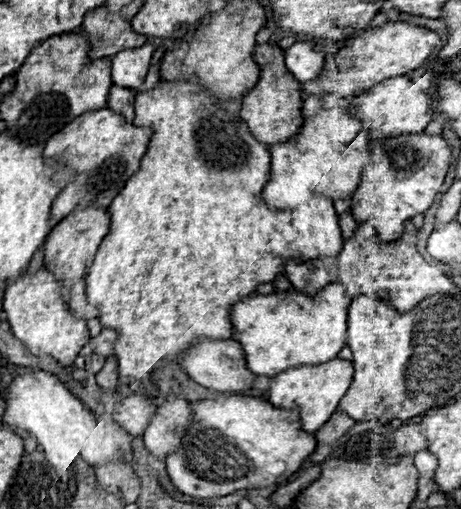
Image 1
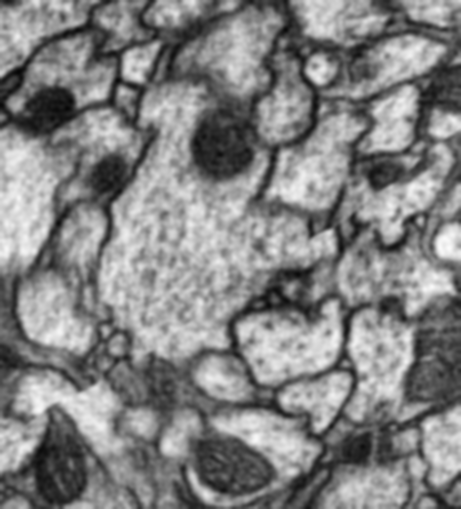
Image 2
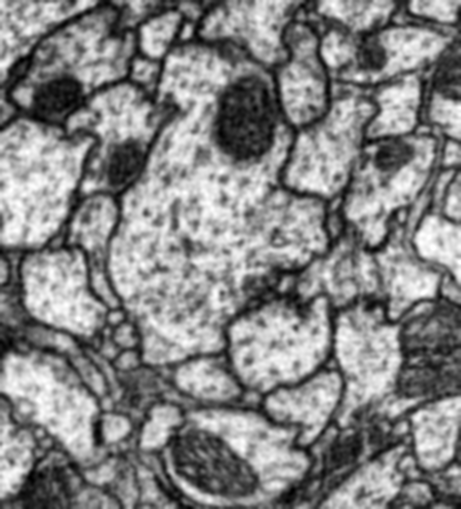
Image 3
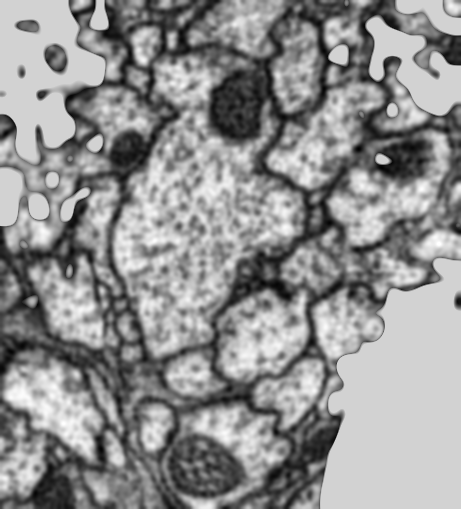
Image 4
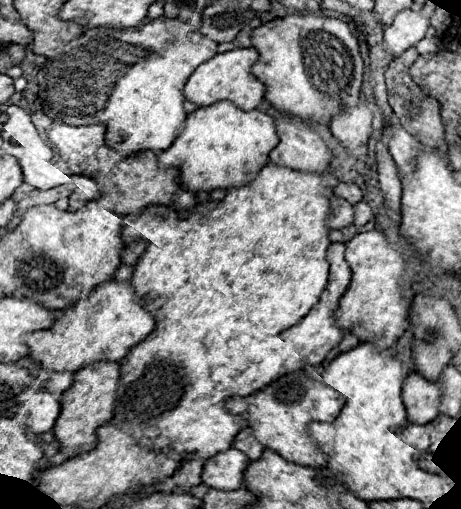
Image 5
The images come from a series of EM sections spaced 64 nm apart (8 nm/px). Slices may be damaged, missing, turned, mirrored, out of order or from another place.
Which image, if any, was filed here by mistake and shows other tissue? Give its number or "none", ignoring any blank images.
none

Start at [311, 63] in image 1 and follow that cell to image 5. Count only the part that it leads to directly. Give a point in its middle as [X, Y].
[35, 408]

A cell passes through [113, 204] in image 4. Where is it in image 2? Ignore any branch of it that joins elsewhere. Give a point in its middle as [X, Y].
[81, 234]

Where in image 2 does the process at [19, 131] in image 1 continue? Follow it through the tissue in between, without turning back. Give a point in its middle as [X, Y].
[65, 76]

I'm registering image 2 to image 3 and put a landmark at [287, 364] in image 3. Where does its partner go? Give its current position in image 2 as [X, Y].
[297, 365]

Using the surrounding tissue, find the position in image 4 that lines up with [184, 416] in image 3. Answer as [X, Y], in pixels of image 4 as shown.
[181, 424]

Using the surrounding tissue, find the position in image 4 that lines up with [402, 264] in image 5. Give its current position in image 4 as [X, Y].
[62, 327]

